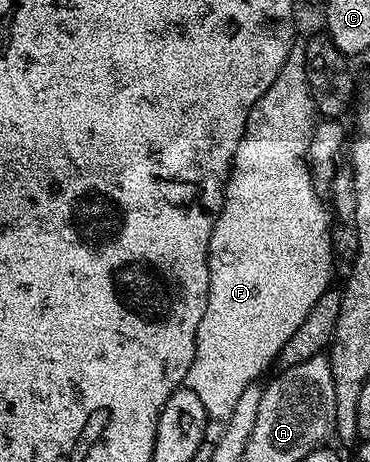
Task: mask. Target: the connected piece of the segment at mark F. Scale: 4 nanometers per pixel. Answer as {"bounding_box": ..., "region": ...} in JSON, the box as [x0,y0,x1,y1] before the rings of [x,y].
{"bounding_box":[186,43,334,422],"region":[[[301,43],[290,45],[290,53],[284,62],[284,66],[276,74],[276,82],[268,86],[268,90],[258,100],[257,104],[248,114],[246,119],[246,132],[240,138],[240,146],[234,155],[234,162],[230,166],[230,178],[226,181],[226,194],[222,197],[222,209],[218,211],[218,217],[212,230],[212,238],[208,242],[208,270],[210,271],[210,285],[208,286],[208,302],[204,310],[204,318],[200,318],[200,326],[196,330],[196,342],[194,343],[194,361],[186,375],[186,384],[194,390],[194,399],[217,422],[225,422],[232,414],[236,401],[249,384],[259,379],[258,375],[275,363],[281,348],[298,327],[309,316],[314,303],[320,298],[323,291],[331,287],[330,279],[334,276],[334,240],[330,237],[331,213],[327,205],[322,205],[323,197],[314,189],[314,180],[310,177],[310,165],[308,153],[310,150],[310,133],[316,123],[314,100],[310,96],[310,87],[306,81],[306,50]]]}

